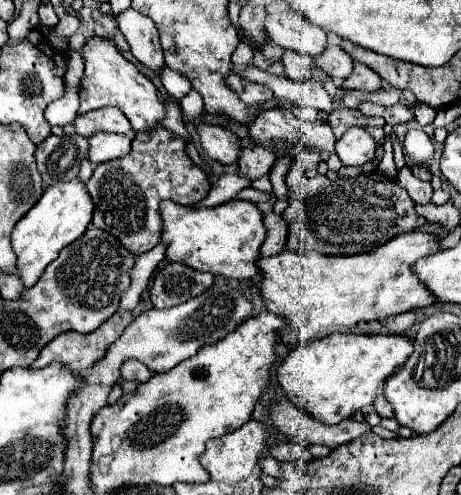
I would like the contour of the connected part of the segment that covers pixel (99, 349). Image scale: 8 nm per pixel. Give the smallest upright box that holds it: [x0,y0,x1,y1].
[32,311,132,373]

